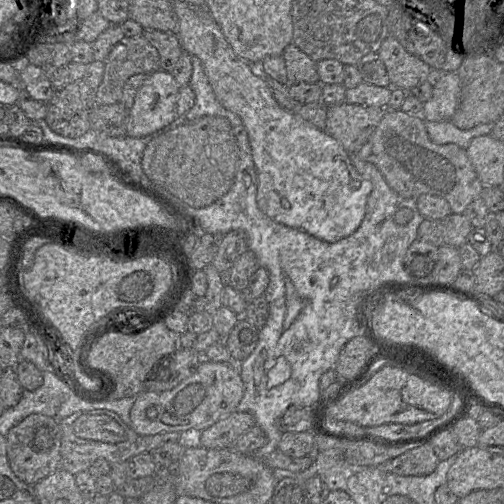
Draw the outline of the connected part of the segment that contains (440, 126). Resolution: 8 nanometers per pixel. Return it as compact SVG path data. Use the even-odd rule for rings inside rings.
M451 120L425 121L430 140L437 145L454 143L467 149L473 138L491 134L495 123L484 123L468 130L455 126Z

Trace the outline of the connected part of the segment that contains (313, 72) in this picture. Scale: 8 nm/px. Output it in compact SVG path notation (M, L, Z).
M293 42L283 51L289 84L305 82L320 83L317 62L301 51Z

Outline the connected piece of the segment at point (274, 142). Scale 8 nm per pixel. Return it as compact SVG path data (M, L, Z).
M181 1L170 3L178 18L176 36L182 50L201 60L218 102L236 114L246 129L257 172L257 203L260 210L278 223L302 230L328 243L335 243L353 234L365 217L366 204L373 185L355 169L350 153L325 131L316 128L297 114L286 111L278 104L265 77L256 66L242 60L234 53L221 28L207 9L196 9Z

